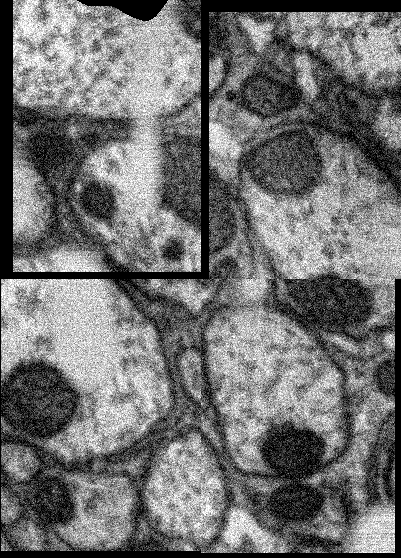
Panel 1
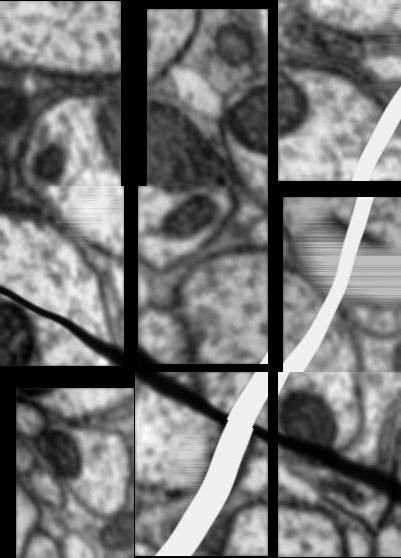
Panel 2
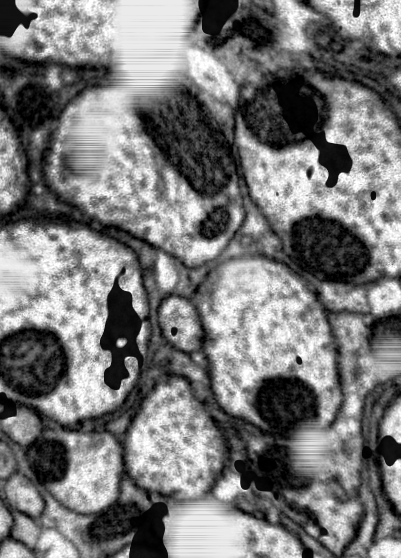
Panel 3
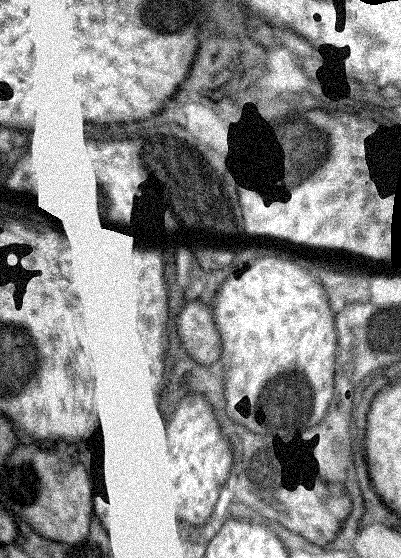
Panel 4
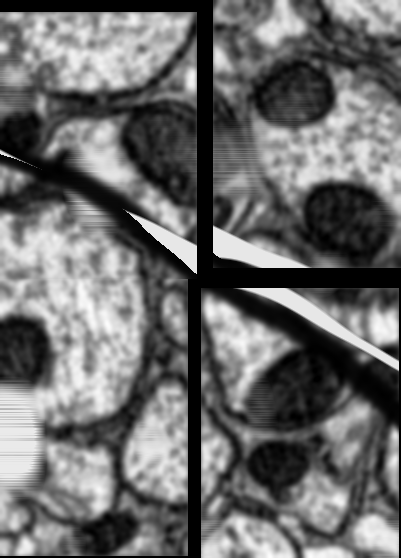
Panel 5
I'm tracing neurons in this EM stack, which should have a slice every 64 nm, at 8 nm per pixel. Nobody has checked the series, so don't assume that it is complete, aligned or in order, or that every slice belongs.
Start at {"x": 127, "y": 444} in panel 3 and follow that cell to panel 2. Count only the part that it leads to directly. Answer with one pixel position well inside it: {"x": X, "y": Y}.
{"x": 169, "y": 433}

